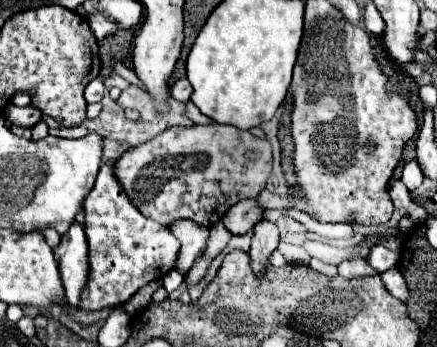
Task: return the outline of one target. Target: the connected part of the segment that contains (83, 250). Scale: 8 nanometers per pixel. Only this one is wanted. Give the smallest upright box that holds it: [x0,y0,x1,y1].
[54,222,88,306]

